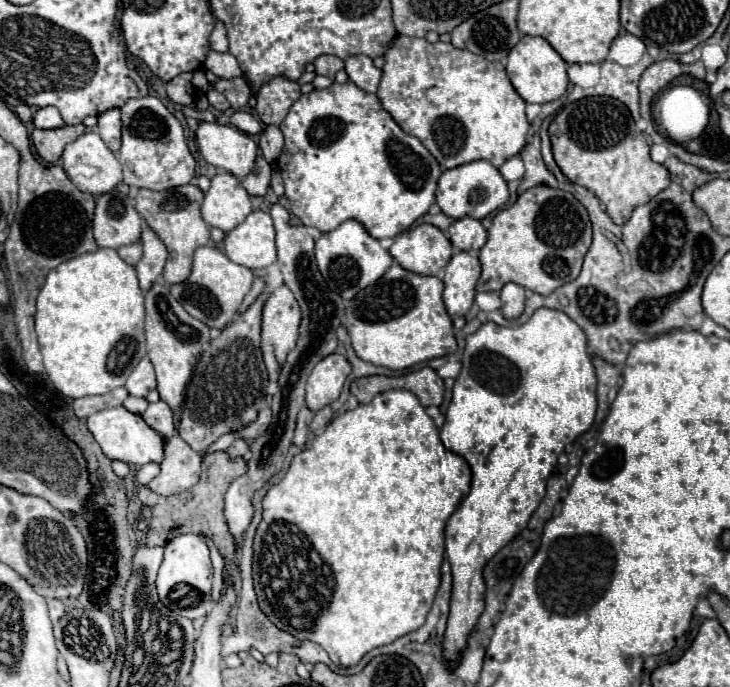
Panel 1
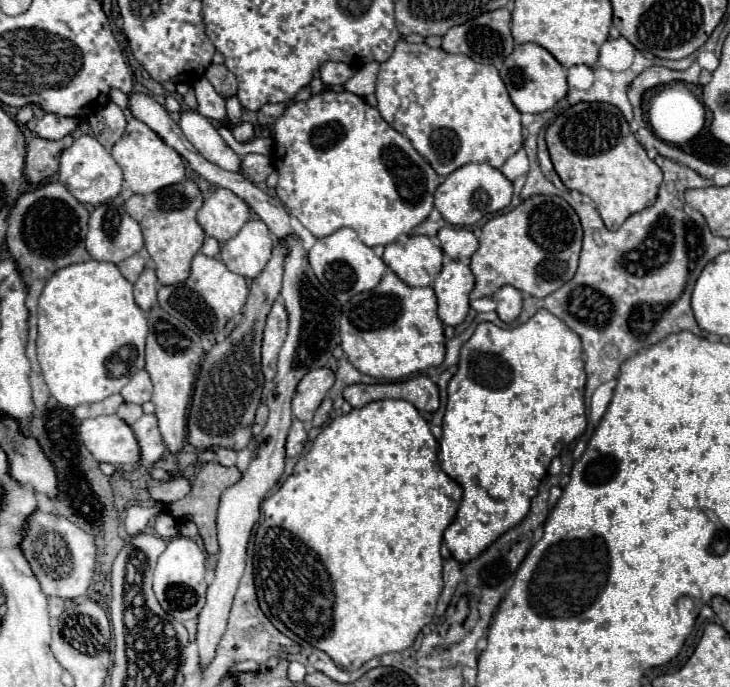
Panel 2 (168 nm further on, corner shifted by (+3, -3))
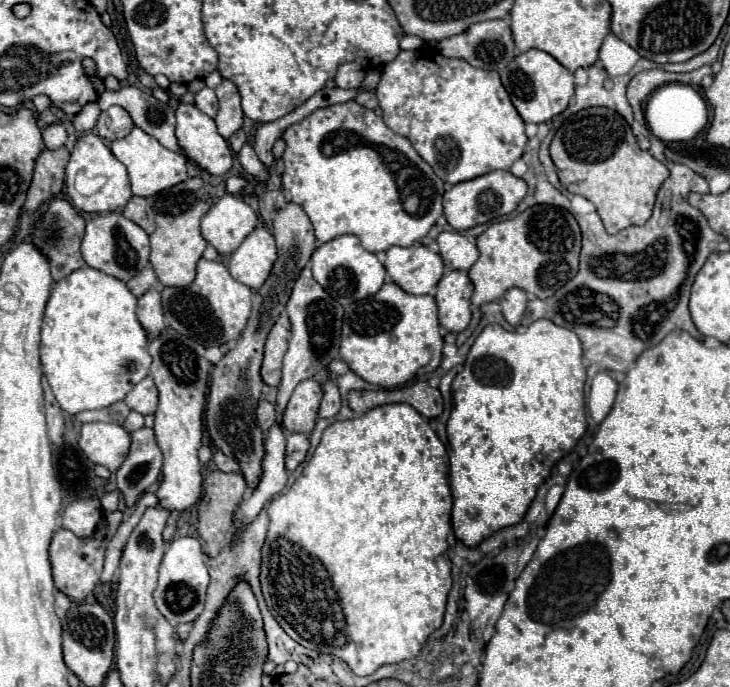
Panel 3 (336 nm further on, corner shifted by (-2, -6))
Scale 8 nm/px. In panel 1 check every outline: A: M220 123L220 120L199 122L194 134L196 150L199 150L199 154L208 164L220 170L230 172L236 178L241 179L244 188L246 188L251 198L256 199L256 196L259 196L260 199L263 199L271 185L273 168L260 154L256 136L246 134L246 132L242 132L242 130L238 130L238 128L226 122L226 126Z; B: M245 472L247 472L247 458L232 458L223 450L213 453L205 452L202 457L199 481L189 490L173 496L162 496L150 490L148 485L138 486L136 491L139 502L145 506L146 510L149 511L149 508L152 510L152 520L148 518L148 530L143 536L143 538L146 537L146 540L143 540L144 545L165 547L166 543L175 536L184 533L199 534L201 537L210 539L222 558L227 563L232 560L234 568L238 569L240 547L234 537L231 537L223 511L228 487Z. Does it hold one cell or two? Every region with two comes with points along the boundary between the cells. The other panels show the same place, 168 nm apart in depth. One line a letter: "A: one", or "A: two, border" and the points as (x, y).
A: two, border (259, 153), (254, 159), (254, 167), (245, 176), (240, 178)
B: one

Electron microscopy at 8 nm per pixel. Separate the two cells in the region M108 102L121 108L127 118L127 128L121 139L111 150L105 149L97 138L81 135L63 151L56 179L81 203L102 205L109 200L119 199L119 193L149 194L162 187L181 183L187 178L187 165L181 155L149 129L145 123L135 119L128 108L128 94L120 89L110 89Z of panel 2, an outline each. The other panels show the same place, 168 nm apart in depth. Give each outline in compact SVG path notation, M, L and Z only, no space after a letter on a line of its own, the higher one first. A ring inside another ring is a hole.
M110 89L108 102L113 102L120 107L127 118L127 128L121 139L110 150L113 159L122 170L123 191L127 192L129 189L129 194L149 194L162 187L185 181L188 169L185 161L175 149L166 145L155 131L131 115L128 108L128 94L120 89Z
M92 134L81 135L63 151L56 179L77 201L85 205L102 205L109 200L119 199L119 193L124 193L121 167L113 159L110 150L105 149Z

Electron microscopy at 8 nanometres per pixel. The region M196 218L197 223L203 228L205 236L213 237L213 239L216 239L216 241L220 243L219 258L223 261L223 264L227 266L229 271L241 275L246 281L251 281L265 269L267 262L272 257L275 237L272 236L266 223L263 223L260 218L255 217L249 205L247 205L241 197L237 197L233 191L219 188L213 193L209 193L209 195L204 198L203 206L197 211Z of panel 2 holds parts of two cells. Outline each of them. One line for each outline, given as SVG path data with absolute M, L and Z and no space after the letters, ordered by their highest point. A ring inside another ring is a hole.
M219 188L204 198L196 218L205 236L224 244L235 237L253 216L251 208L241 197L237 197L229 189Z
M253 216L235 237L220 244L219 258L229 271L251 281L267 266L274 244L266 223Z

